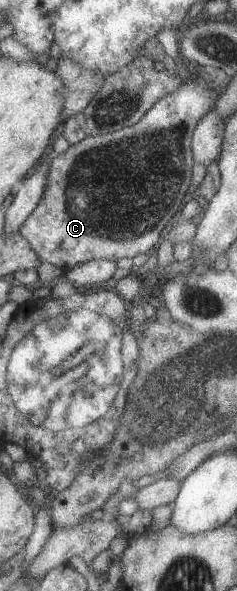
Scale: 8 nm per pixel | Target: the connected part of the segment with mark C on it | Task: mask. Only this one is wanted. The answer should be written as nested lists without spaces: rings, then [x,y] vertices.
[[[190,78],[190,80],[183,81],[174,94],[166,94],[164,98],[160,98],[147,114],[133,126],[122,128],[120,131],[109,133],[108,135],[95,135],[84,138],[76,145],[70,145],[64,154],[52,155],[52,162],[50,162],[50,170],[48,170],[48,182],[46,182],[46,190],[42,196],[42,200],[35,210],[26,218],[26,222],[20,226],[20,235],[30,244],[30,248],[36,252],[36,256],[40,258],[41,263],[47,262],[62,270],[63,274],[70,271],[74,266],[85,264],[92,260],[106,260],[116,263],[122,258],[134,259],[139,254],[147,254],[154,246],[158,245],[160,240],[160,233],[164,230],[169,220],[177,213],[186,192],[190,188],[192,181],[192,170],[195,164],[193,158],[193,151],[191,148],[191,139],[200,118],[215,110],[216,100],[218,100],[220,92],[210,88],[208,82],[204,78]]]

